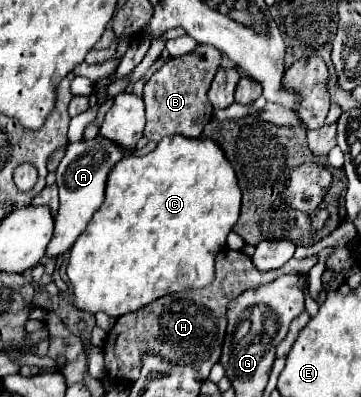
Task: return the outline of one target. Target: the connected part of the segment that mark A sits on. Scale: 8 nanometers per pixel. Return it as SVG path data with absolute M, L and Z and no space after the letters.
M98 135L88 141L80 143L70 143L66 149L66 155L62 157L58 171L56 171L56 185L60 189L60 207L56 213L56 227L52 241L48 243L48 257L56 257L64 253L66 249L72 247L76 237L86 229L90 217L100 209L104 203L104 193L106 193L106 179L112 167L130 151L124 151L120 145L114 141Z

